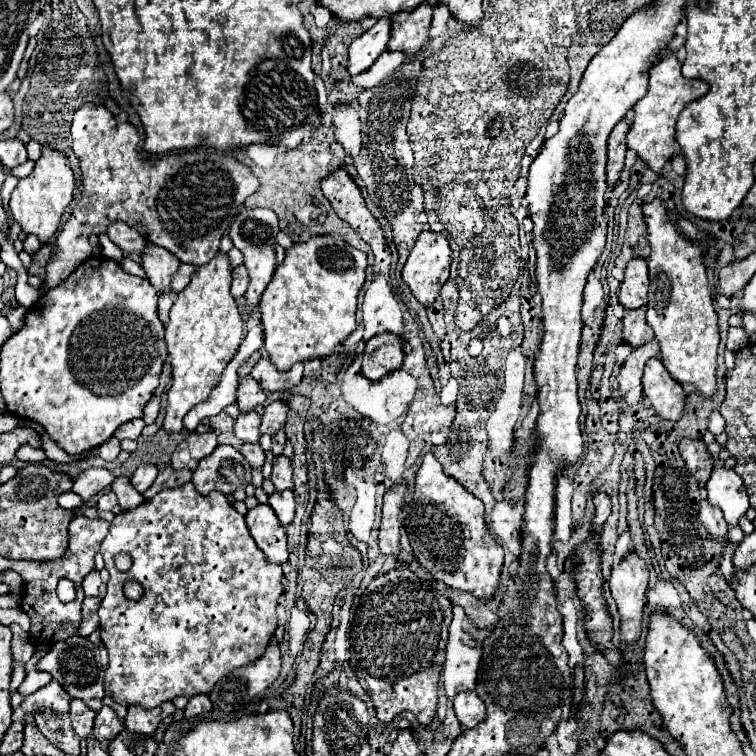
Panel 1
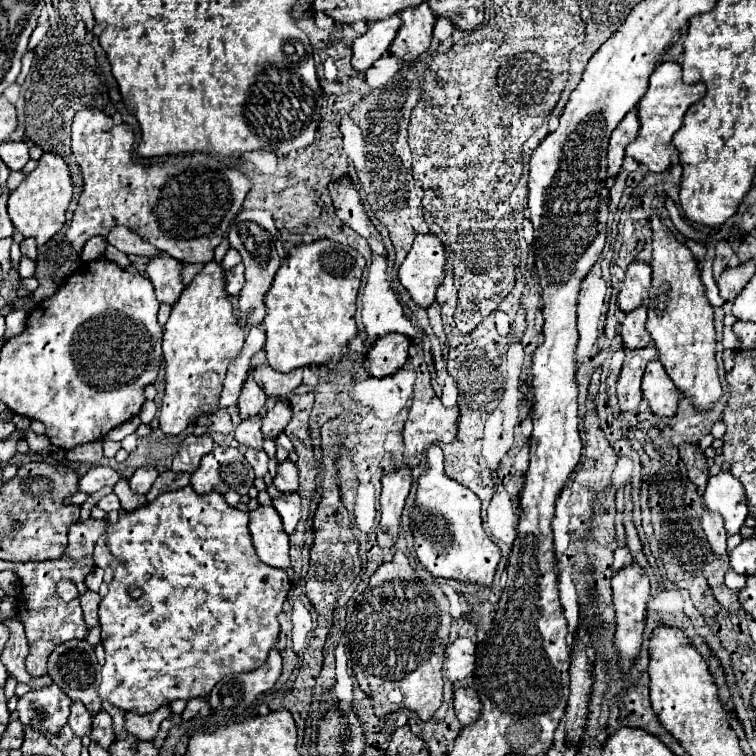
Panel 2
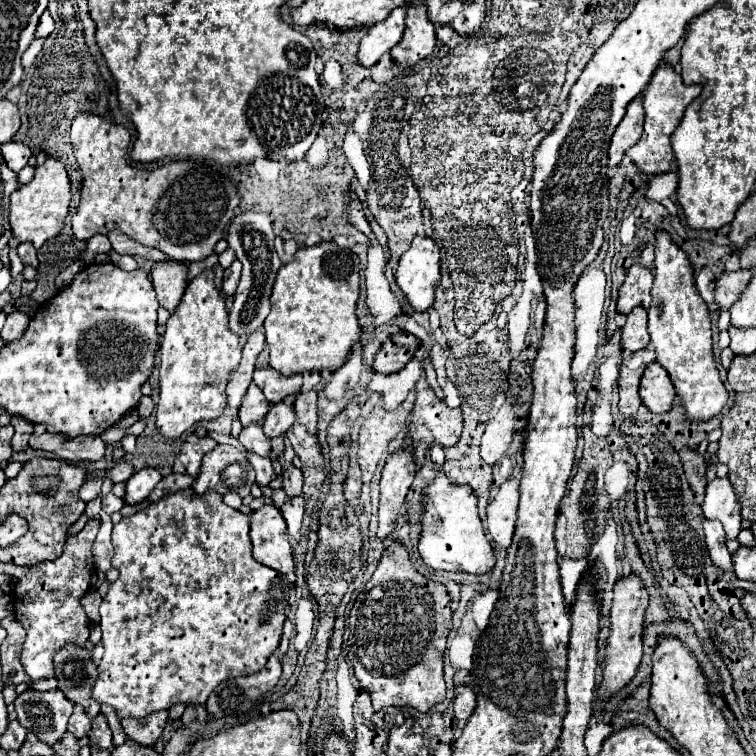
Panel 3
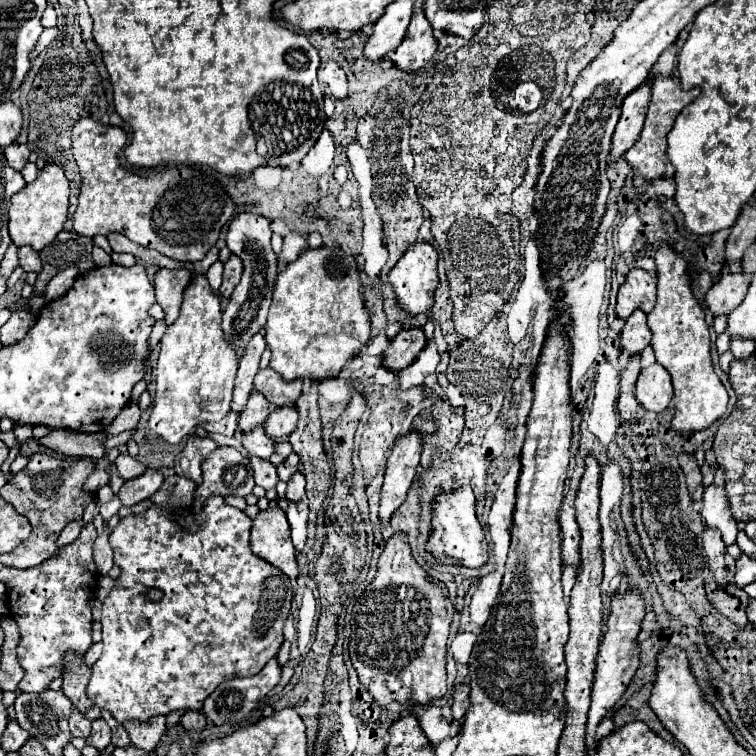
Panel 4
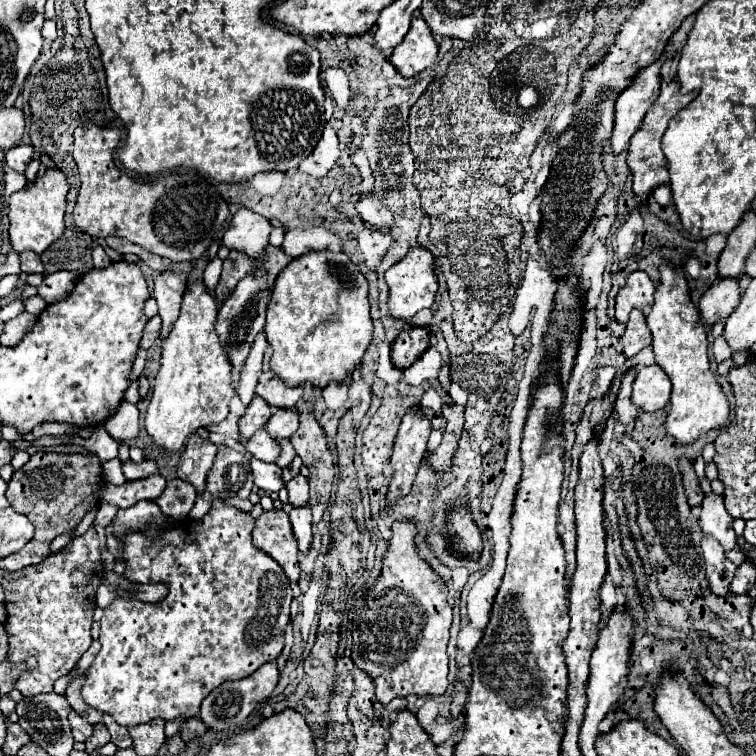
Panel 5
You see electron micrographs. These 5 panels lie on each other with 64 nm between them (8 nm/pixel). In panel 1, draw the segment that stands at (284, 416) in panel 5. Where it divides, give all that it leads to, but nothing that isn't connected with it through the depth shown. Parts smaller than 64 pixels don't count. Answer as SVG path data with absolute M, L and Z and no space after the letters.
M272 402L264 408L264 414L262 414L262 426L260 426L260 432L262 434L274 434L278 432L280 428L284 428L284 422L286 422L286 416L288 416L288 406L286 402Z

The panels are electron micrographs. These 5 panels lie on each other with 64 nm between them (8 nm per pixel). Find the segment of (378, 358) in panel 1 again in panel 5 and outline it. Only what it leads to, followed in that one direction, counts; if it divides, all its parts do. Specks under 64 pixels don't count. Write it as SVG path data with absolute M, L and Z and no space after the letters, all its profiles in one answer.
M414 326L410 330L402 330L392 342L390 360L396 368L408 368L430 344L430 332L426 328Z

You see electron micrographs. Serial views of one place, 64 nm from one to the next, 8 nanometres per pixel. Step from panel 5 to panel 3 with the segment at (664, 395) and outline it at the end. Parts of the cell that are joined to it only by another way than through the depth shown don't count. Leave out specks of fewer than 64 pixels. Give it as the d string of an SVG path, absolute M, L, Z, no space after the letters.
M650 362L640 380L640 396L650 412L670 412L676 398L674 384L668 372L658 364Z

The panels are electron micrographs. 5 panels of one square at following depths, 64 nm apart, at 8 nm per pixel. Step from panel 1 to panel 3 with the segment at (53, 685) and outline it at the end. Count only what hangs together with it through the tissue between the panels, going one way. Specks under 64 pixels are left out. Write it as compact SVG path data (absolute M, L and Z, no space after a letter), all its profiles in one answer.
M26 690L16 698L14 704L18 722L26 730L32 730L46 744L54 746L66 732L66 724L72 714L72 702L62 694L62 690Z

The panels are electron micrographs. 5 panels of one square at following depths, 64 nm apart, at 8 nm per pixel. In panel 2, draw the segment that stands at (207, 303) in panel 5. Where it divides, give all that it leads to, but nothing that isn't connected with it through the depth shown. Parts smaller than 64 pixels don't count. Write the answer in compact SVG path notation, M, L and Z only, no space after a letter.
M212 260L184 288L164 326L162 350L166 368L166 394L160 408L162 432L180 434L196 416L216 408L226 368L238 356L242 344L244 332L236 324L232 302L226 292L226 272L220 262Z

